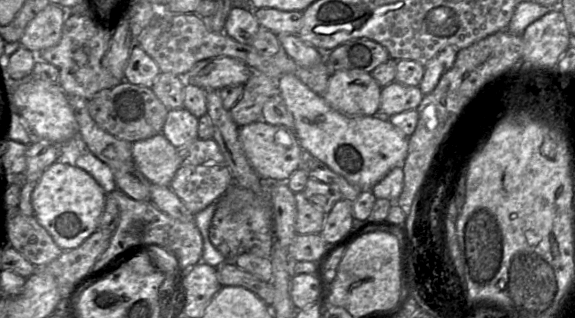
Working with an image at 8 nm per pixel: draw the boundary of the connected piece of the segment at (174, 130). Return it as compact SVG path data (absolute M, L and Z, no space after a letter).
M186 108L170 109L161 133L176 148L198 137L198 118Z

